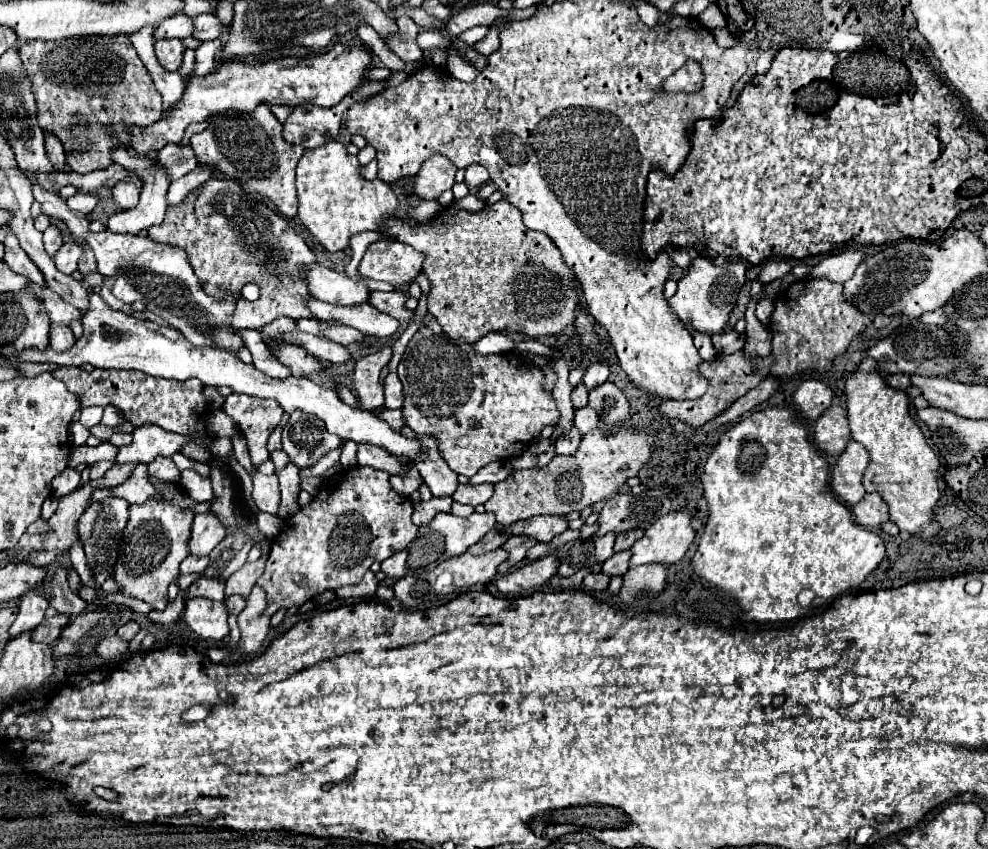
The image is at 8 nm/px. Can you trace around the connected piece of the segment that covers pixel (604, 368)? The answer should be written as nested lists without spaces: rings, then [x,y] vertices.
[[[592,363],[588,369],[586,369],[586,375],[584,375],[584,385],[588,389],[594,389],[596,385],[602,385],[610,375],[610,369],[606,363]]]

